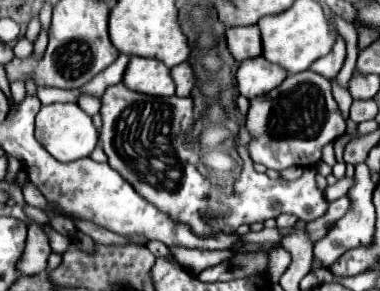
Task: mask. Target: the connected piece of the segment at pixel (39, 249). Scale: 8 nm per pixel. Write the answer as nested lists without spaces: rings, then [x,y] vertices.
[[[28,225],[28,239],[18,261],[18,271],[22,275],[38,275],[40,271],[46,271],[46,261],[50,253],[52,249],[48,245],[48,237],[42,231],[42,225]]]

